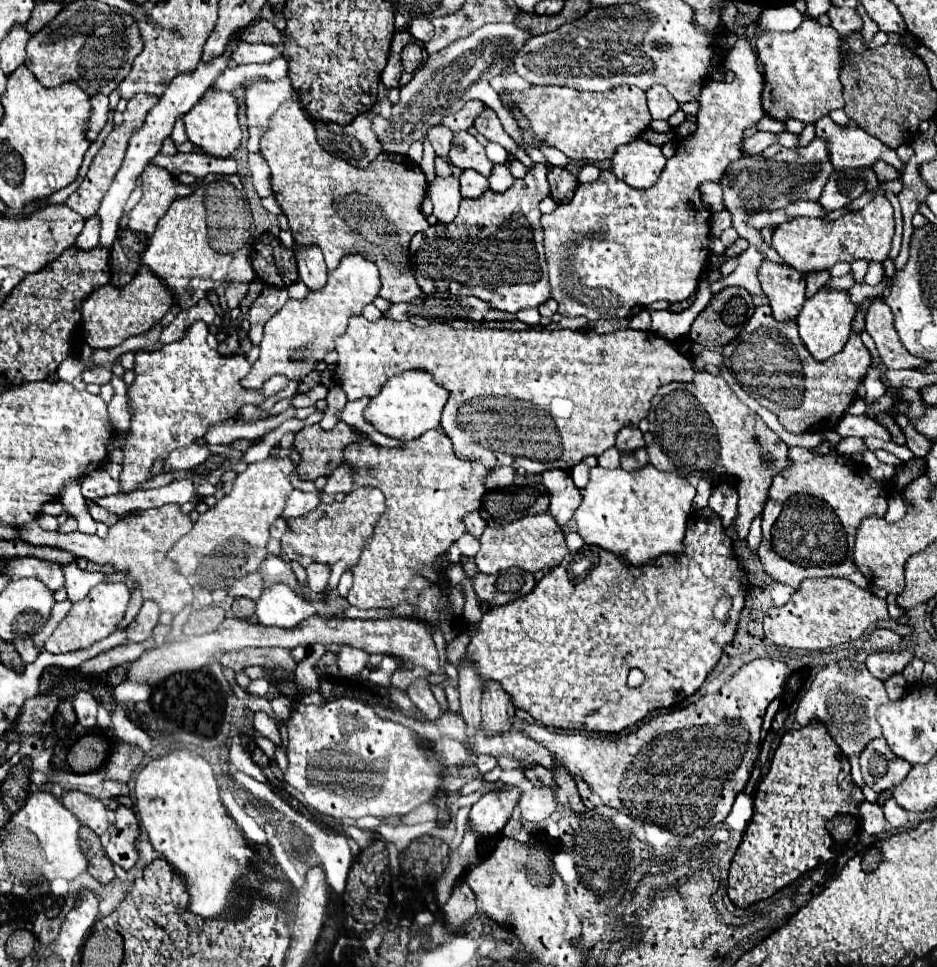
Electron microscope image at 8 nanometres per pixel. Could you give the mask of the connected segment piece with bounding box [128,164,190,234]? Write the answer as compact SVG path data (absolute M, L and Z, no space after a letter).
M148 164L140 178L144 194L134 208L134 220L128 222L128 228L134 232L154 234L154 228L164 210L168 210L170 202L176 196L190 194L190 188L184 184L176 184L172 174L156 164Z

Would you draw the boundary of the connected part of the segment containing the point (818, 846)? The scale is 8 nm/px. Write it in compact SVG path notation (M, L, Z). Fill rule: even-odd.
M812 720L808 726L802 726L798 730L788 730L774 752L768 774L756 788L754 816L746 832L742 834L742 842L732 858L730 872L728 872L730 900L736 906L746 908L758 900L772 896L776 890L794 882L798 876L816 868L818 864L834 859L836 842L828 832L826 822L832 820L836 814L858 816L858 806L862 800L864 794L860 786L856 786L850 778L850 762L842 754L842 750L834 744L824 724Z

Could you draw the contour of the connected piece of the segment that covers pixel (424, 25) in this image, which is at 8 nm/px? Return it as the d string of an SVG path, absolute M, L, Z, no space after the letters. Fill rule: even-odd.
M412 18L410 22L410 34L416 38L416 40L420 40L420 42L428 42L428 40L432 40L432 34L434 34L434 30L432 30L432 22L428 20L428 18Z

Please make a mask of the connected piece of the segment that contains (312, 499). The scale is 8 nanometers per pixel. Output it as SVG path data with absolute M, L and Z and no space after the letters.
M294 490L286 502L286 508L282 512L282 518L292 518L292 516L302 516L304 512L312 510L318 506L320 500L314 494L306 494L302 490Z

